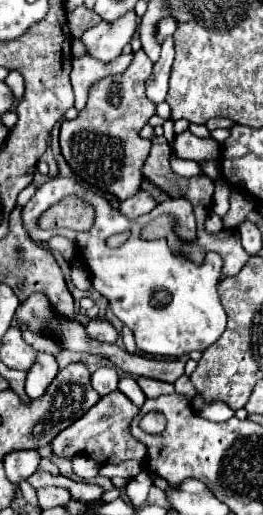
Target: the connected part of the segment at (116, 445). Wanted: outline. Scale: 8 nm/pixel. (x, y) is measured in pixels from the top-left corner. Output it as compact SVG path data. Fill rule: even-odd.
M112 392L106 398L100 398L96 406L92 406L80 420L76 420L72 426L62 430L54 440L52 440L52 450L58 456L76 456L76 454L86 454L92 460L98 460L100 464L118 464L124 460L140 460L144 462L146 458L146 446L130 434L130 422L138 414L138 408L120 392ZM88 420L94 424L88 424Z

